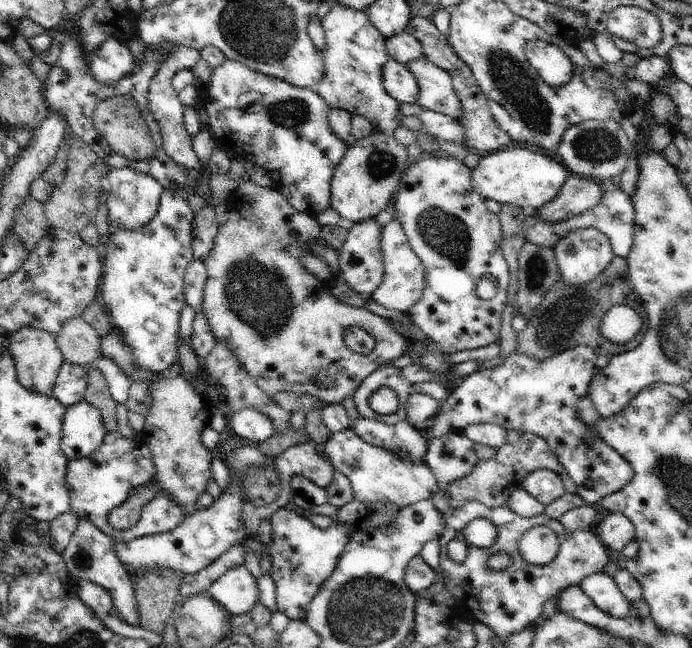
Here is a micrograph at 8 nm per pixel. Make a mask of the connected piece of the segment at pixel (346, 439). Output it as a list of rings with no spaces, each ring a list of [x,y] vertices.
[[[346,428],[346,430],[331,435],[323,443],[323,446],[335,471],[342,472],[348,478],[355,501],[360,504],[376,505],[380,502],[390,502],[390,504],[404,507],[424,500],[431,500],[436,492],[436,476],[424,460],[420,464],[414,464],[410,460],[402,460],[400,456],[394,456],[394,452],[367,444],[351,429]]]

